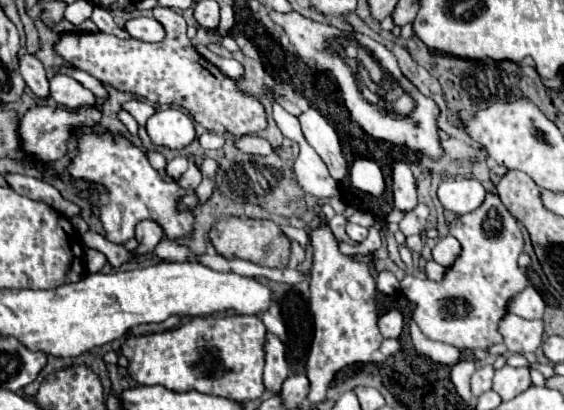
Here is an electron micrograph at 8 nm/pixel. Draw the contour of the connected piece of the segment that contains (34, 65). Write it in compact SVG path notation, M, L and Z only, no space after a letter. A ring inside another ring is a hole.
M22 54L20 56L20 74L26 80L28 88L36 96L46 96L48 94L48 78L42 62L34 54Z

